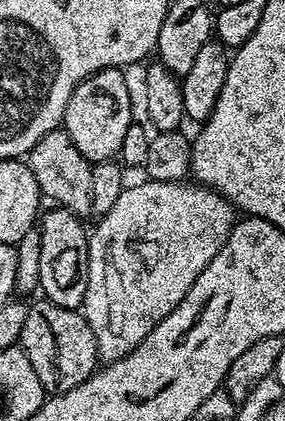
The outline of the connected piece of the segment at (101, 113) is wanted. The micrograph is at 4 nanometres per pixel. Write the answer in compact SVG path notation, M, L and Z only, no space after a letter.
M123 69L97 71L86 77L73 91L73 95L69 95L69 103L65 107L62 128L66 129L69 139L73 139L77 151L81 151L81 155L85 155L85 159L89 162L109 161L118 158L122 151L125 133L133 122L133 110L123 72Z

